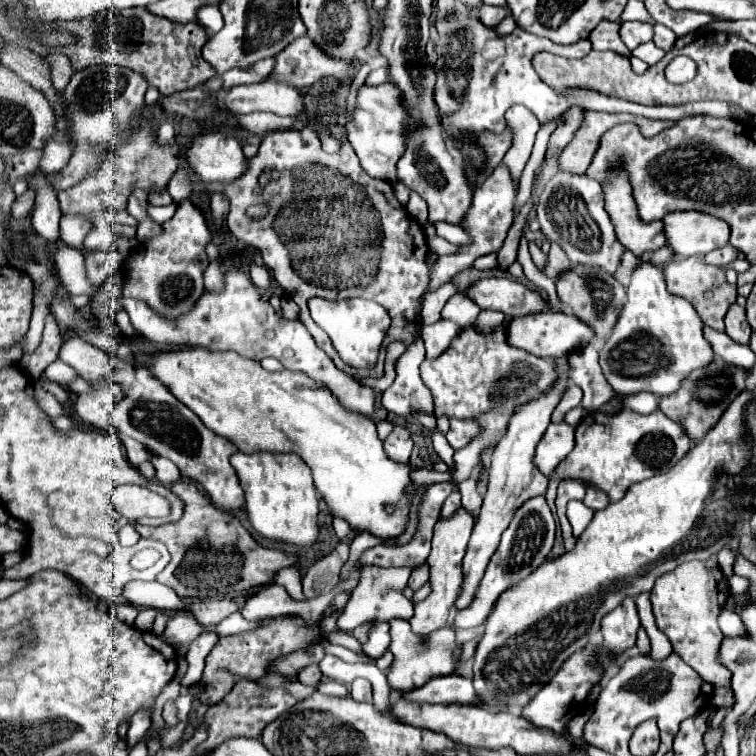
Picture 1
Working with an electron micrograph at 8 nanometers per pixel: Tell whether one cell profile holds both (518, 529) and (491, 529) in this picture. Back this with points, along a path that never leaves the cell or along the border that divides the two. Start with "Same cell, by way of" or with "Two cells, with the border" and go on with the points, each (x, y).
Two cells, with the border (480, 583), (490, 559), (498, 548), (502, 533), (512, 522), (516, 511), (528, 499), (544, 494)

